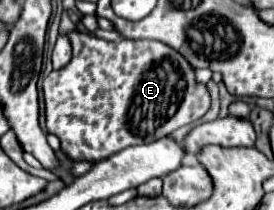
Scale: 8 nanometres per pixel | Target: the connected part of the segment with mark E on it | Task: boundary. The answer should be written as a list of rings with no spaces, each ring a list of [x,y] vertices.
[[[72,30],[66,34],[72,42],[72,60],[56,70],[56,72],[50,72],[44,82],[42,82],[42,92],[44,92],[44,104],[46,104],[46,128],[48,132],[56,134],[62,142],[62,150],[72,158],[72,160],[90,160],[90,162],[98,162],[102,158],[108,158],[128,146],[134,146],[134,144],[148,144],[148,142],[154,142],[154,140],[160,140],[164,136],[168,136],[170,132],[178,130],[180,126],[186,126],[186,124],[192,124],[196,122],[198,118],[202,118],[206,114],[206,110],[210,108],[210,92],[206,88],[206,84],[200,84],[194,76],[194,68],[188,64],[188,60],[184,60],[184,56],[180,56],[180,52],[172,50],[170,46],[162,44],[162,42],[156,42],[156,40],[120,40],[120,42],[106,42],[90,32],[80,32],[80,30]]]

